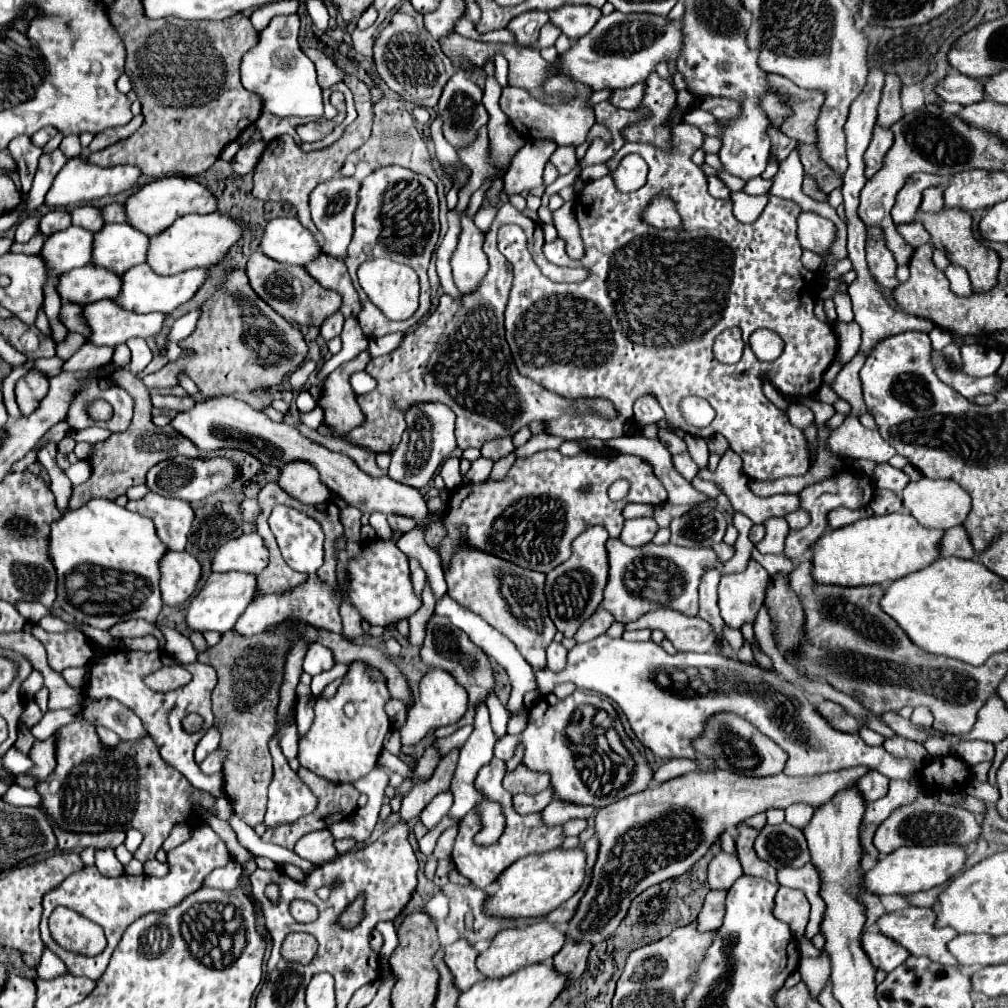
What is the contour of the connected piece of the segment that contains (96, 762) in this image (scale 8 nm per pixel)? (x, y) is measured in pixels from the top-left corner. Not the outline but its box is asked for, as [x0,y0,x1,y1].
[36,717,214,863]

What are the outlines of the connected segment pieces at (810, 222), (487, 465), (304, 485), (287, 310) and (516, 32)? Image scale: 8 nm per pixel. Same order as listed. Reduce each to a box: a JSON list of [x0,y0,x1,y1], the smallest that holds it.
[[798,211,836,259],[464,457,494,483],[278,461,330,505],[246,251,342,325],[508,11,548,47]]

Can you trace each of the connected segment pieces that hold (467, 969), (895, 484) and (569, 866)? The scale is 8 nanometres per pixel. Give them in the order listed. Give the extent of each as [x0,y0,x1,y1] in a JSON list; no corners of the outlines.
[[434,939,482,991],[874,463,910,493],[484,847,586,919]]

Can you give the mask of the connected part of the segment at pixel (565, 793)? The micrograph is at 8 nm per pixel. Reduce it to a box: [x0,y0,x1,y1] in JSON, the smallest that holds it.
[494,691,654,807]

